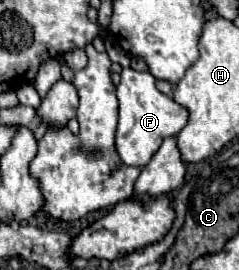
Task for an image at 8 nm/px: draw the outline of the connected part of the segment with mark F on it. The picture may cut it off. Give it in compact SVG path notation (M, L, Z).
M122 68L120 84L116 88L116 98L120 106L118 128L116 128L116 148L124 164L146 166L154 152L160 148L166 136L176 136L188 122L188 110L174 102L172 96L162 94L156 88L156 80L150 72L136 72L132 68Z

